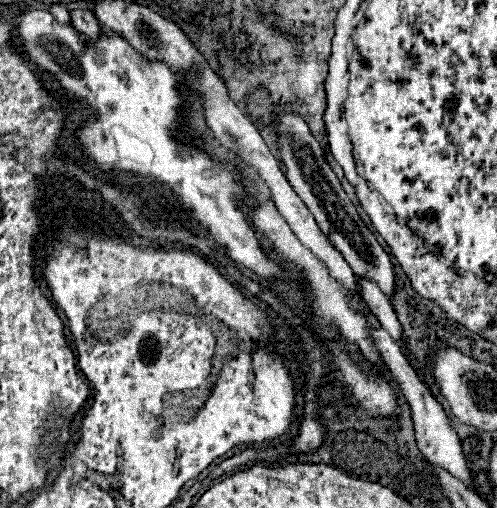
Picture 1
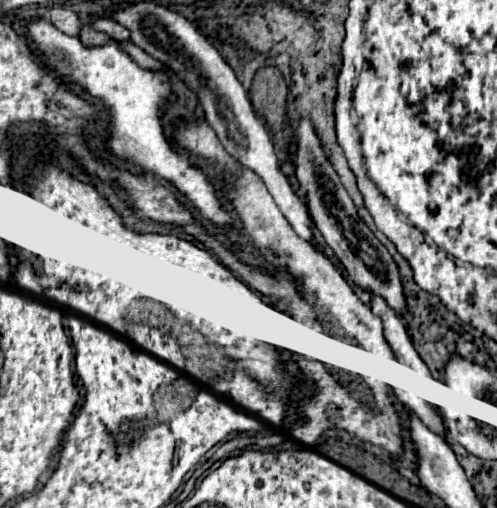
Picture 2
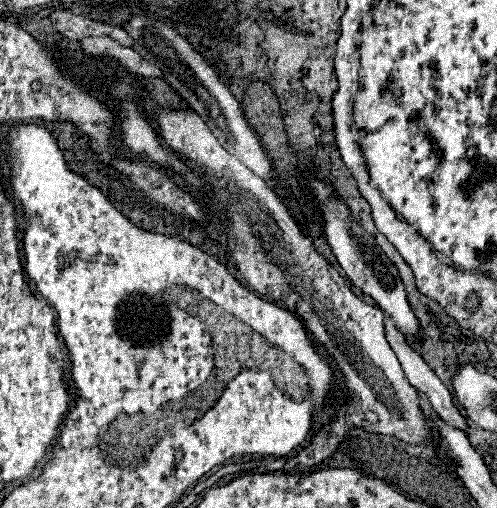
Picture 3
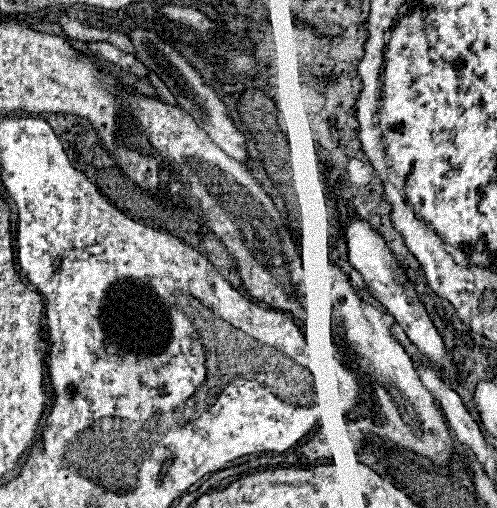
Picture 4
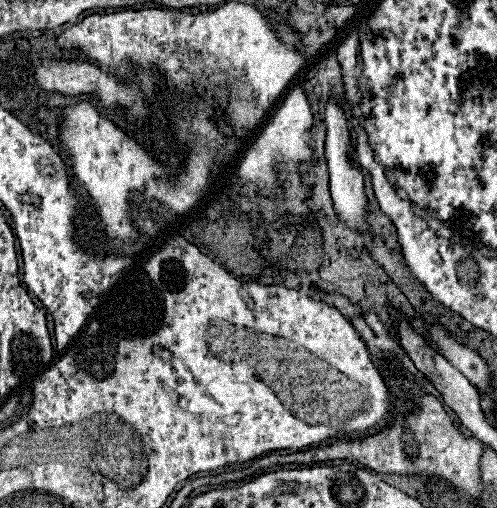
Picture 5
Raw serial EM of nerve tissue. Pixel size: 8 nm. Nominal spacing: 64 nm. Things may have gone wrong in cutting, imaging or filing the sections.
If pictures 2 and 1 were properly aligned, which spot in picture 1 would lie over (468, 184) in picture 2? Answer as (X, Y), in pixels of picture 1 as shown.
(468, 190)

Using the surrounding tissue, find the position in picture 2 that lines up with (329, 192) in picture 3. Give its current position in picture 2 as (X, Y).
(329, 185)

